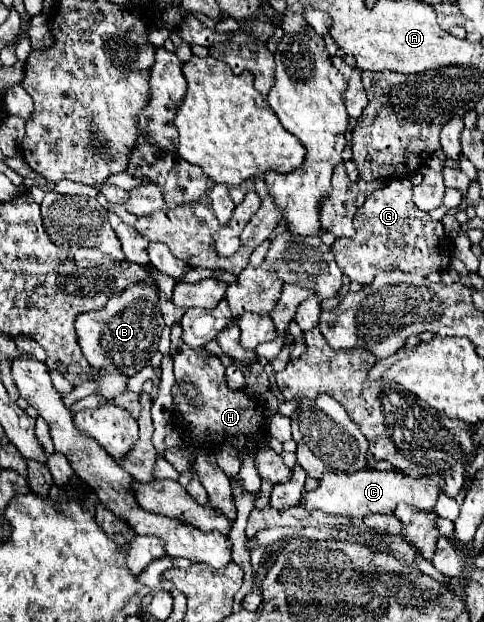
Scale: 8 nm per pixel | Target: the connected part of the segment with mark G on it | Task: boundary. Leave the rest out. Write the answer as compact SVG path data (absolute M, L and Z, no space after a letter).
M392 178L386 188L374 190L372 194L366 196L366 202L362 208L358 208L354 216L354 228L356 236L354 238L338 238L332 246L336 264L340 270L352 280L362 286L370 284L374 278L374 270L402 270L402 272L416 272L420 276L428 276L430 272L442 272L450 266L452 260L452 240L446 236L444 226L440 220L430 218L430 214L422 212L416 208L412 200L412 182L408 178Z

